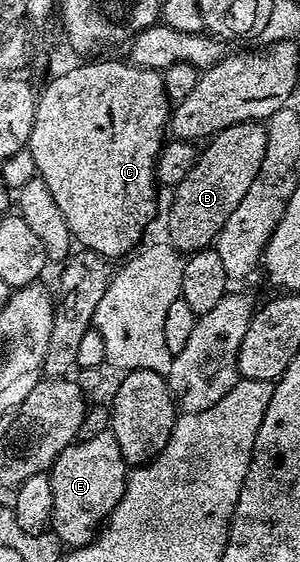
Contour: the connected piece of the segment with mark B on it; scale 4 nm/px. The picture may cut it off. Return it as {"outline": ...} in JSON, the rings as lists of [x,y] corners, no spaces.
{"outline":[[[262,121],[234,122],[229,128],[217,131],[211,135],[207,146],[198,151],[193,168],[174,187],[171,198],[171,207],[167,210],[167,234],[172,246],[184,255],[190,256],[196,250],[208,249],[218,239],[221,228],[225,228],[225,220],[233,216],[237,204],[245,200],[245,192],[249,192],[253,180],[261,176],[261,164],[265,160],[265,148],[267,147],[267,127]]]}

